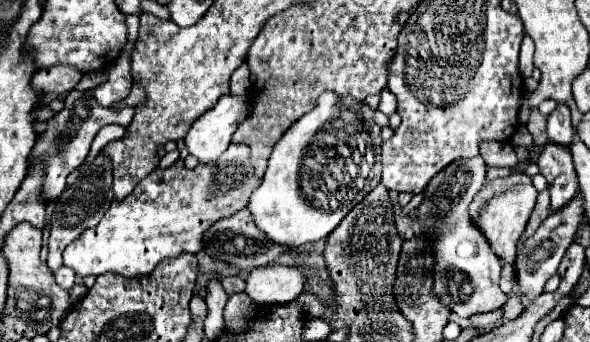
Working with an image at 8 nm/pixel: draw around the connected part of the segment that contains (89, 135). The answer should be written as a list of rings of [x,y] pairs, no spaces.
[[[74,89],[66,95],[64,99],[64,109],[58,111],[48,123],[46,123],[46,131],[36,135],[36,145],[32,147],[30,153],[30,169],[34,169],[40,161],[44,163],[44,183],[42,183],[42,201],[50,203],[54,199],[58,199],[62,195],[62,191],[66,189],[66,177],[72,169],[76,169],[90,151],[90,145],[96,137],[96,133],[100,131],[102,125],[108,123],[120,123],[120,125],[128,125],[132,121],[134,109],[126,107],[120,113],[114,113],[110,109],[100,107],[90,95]]]

